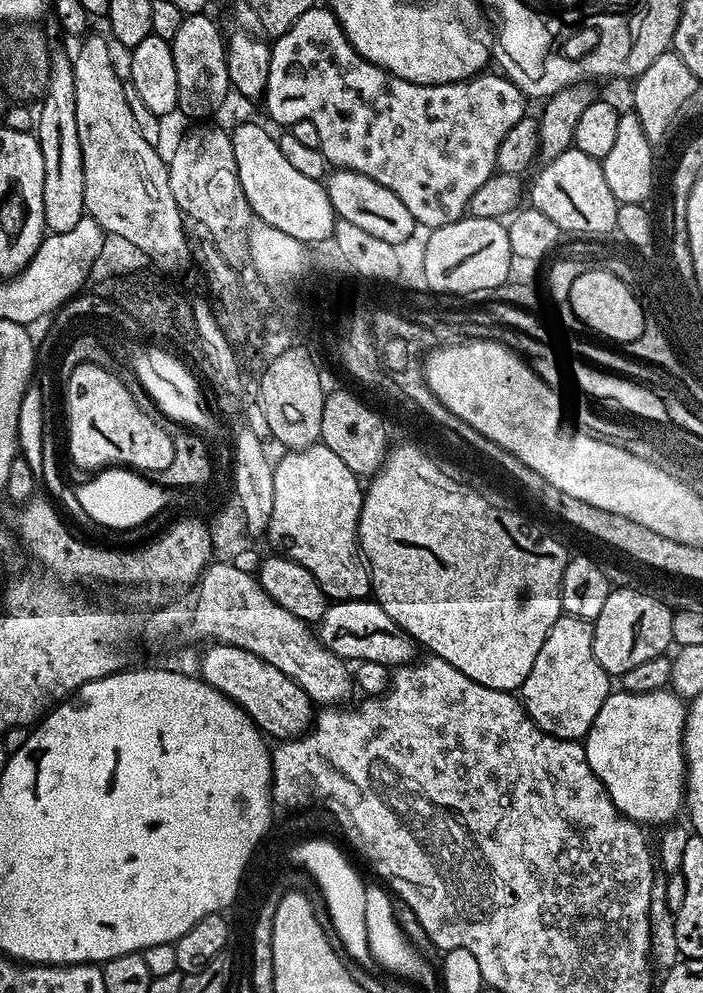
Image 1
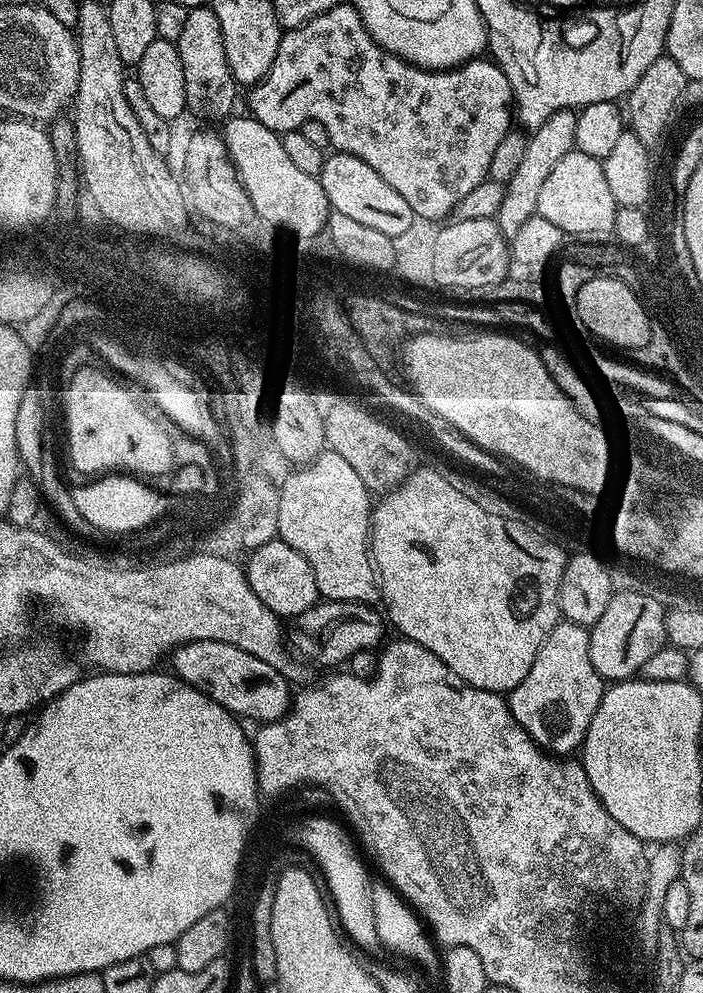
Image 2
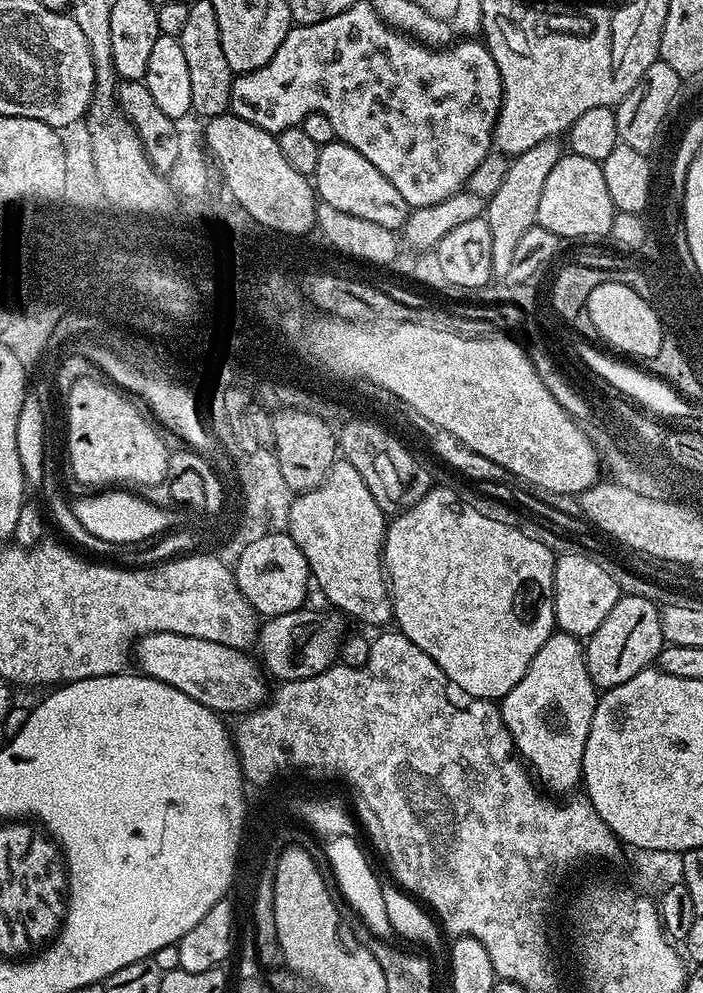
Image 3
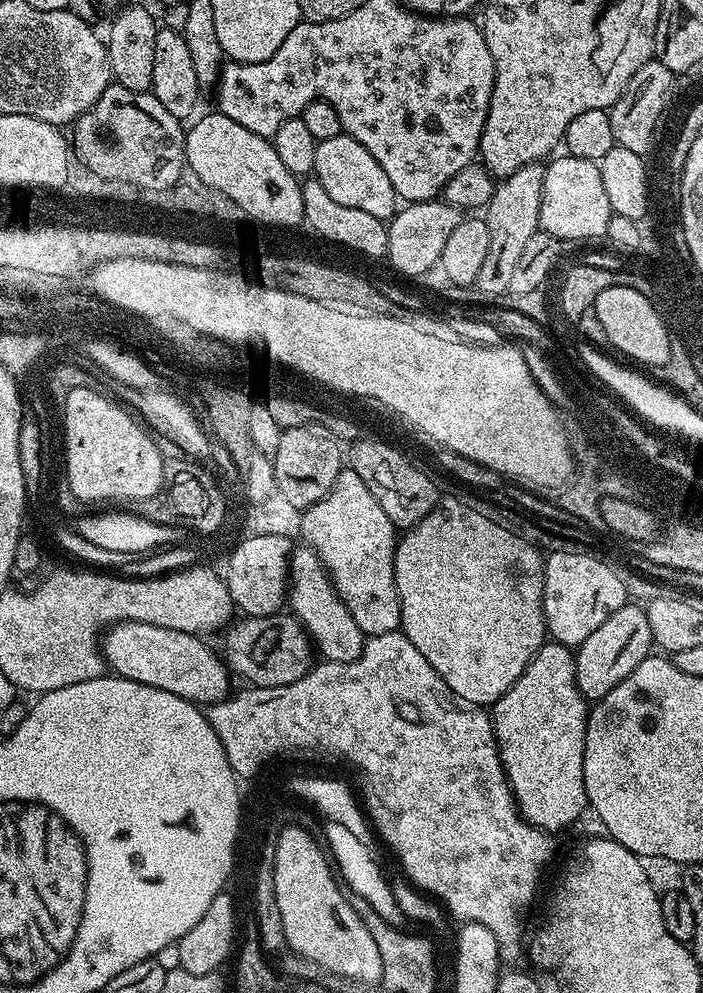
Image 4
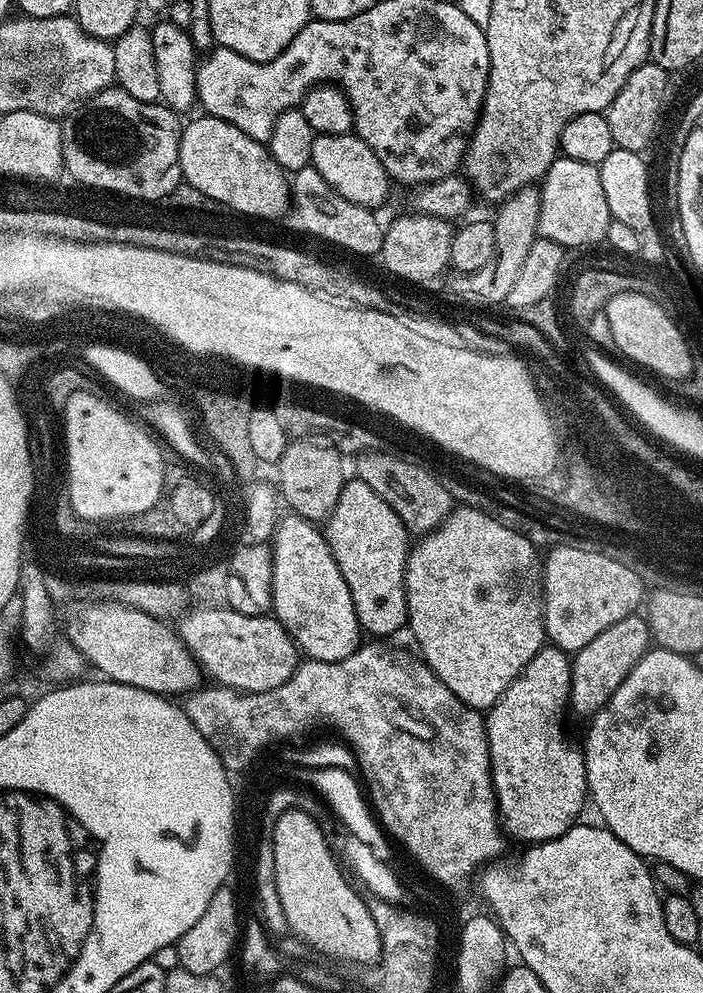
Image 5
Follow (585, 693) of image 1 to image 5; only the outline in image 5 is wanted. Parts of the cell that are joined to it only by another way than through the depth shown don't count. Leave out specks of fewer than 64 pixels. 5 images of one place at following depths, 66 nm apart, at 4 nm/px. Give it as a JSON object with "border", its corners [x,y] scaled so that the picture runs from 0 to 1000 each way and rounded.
{"border":[[[775,651],[765,655],[765,659],[760,659],[760,663],[754,663],[754,667],[748,667],[748,671],[737,679],[737,683],[731,683],[731,687],[725,687],[725,691],[708,703],[708,707],[693,714],[688,734],[691,735],[691,743],[694,744],[694,754],[697,755],[697,771],[700,772],[700,795],[706,801],[706,817],[711,823],[711,829],[716,837],[724,843],[730,842],[734,846],[747,846],[747,851],[755,852],[768,850],[774,846],[787,846],[799,840],[805,840],[805,836],[811,836],[814,831],[826,825],[825,817],[831,814],[831,806],[838,805],[836,784],[834,783],[834,771],[831,770],[831,758],[824,752],[819,753],[808,746],[808,741],[802,738],[802,713],[809,712],[811,706],[811,687],[814,686],[814,667],[809,658],[801,657],[789,651]]]}

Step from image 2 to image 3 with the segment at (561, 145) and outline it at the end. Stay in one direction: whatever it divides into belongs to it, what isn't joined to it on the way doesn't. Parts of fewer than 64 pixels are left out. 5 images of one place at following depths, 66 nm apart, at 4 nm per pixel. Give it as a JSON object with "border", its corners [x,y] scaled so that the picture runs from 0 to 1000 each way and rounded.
{"border":[[[787,139],[777,143],[765,143],[765,147],[754,147],[743,155],[727,158],[720,179],[714,179],[714,187],[703,196],[691,201],[691,221],[697,228],[697,256],[700,257],[700,277],[717,280],[727,275],[731,268],[731,255],[737,252],[737,243],[743,236],[762,226],[765,203],[771,200],[771,187],[777,187],[777,179],[782,179],[782,171],[797,162],[798,142]]]}

